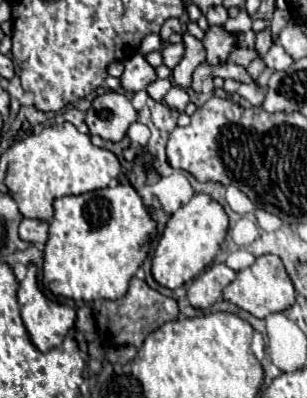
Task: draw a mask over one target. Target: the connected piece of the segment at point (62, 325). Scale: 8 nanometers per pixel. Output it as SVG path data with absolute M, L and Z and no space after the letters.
M29 263L27 275L19 285L19 303L21 303L23 323L25 323L29 335L31 335L31 339L33 339L33 343L39 351L49 351L49 349L61 345L67 331L75 325L75 309L47 299L47 295L39 289L39 285L37 285L37 267L33 263Z

